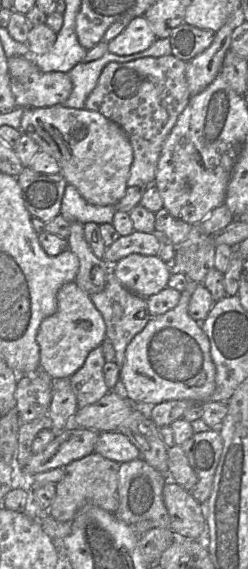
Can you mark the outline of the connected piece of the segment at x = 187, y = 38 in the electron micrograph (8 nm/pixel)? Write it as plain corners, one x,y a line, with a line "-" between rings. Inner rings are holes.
181,24
172,30
171,50
174,57
188,62
204,52
214,41
215,33
189,24

